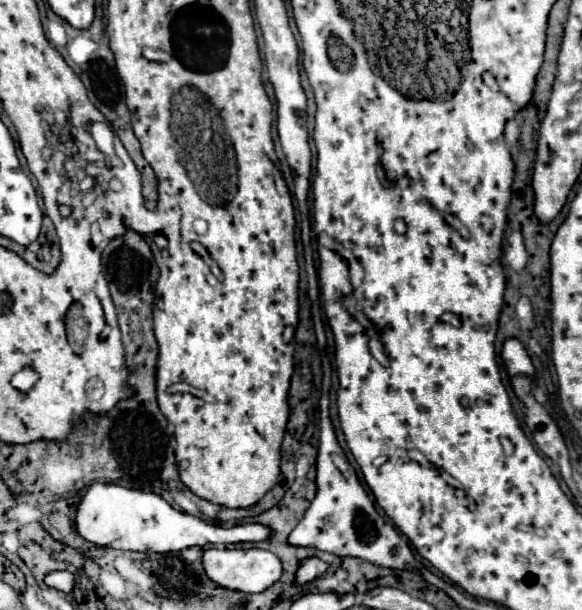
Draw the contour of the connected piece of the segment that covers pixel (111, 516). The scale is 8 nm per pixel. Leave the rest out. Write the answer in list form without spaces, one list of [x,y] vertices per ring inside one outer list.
[[[93,483],[75,511],[77,533],[99,547],[123,549],[143,553],[176,553],[193,546],[229,545],[229,543],[257,543],[267,541],[273,529],[261,523],[245,523],[235,527],[221,527],[205,523],[189,513],[173,509],[161,495],[151,491],[127,489],[115,483]]]

